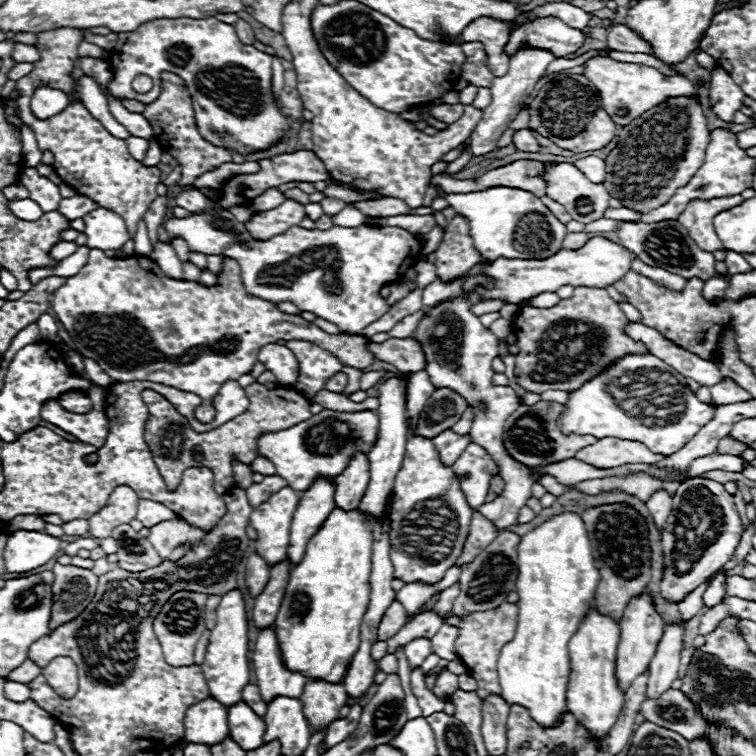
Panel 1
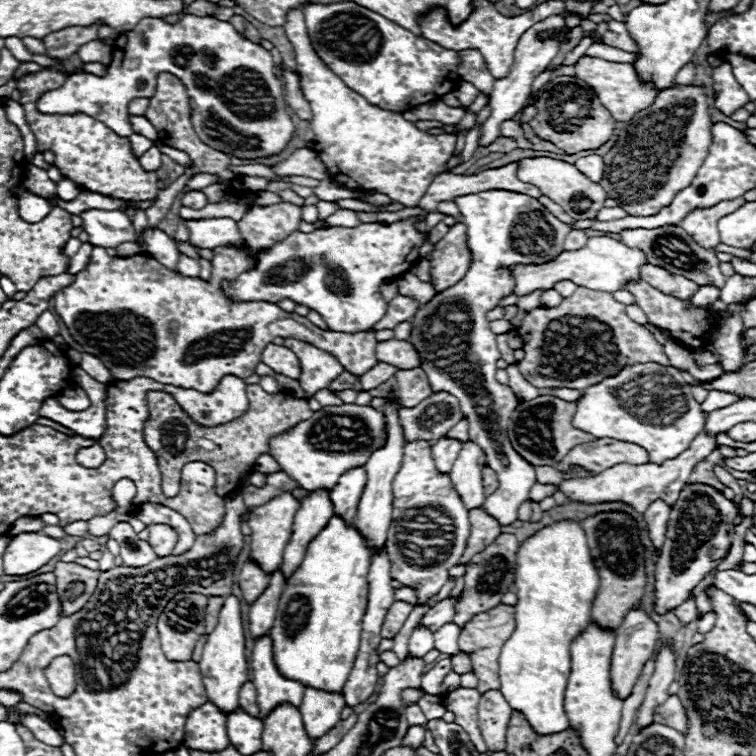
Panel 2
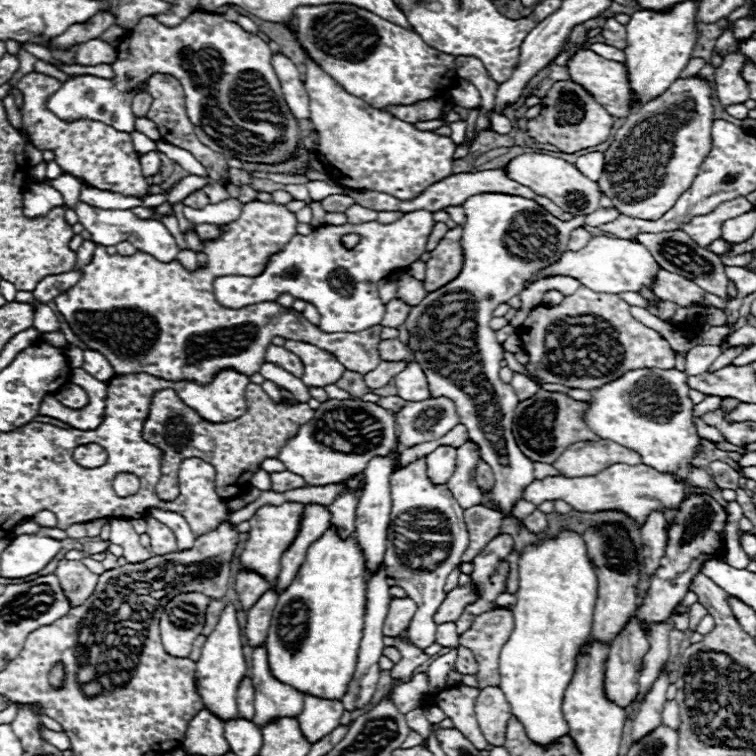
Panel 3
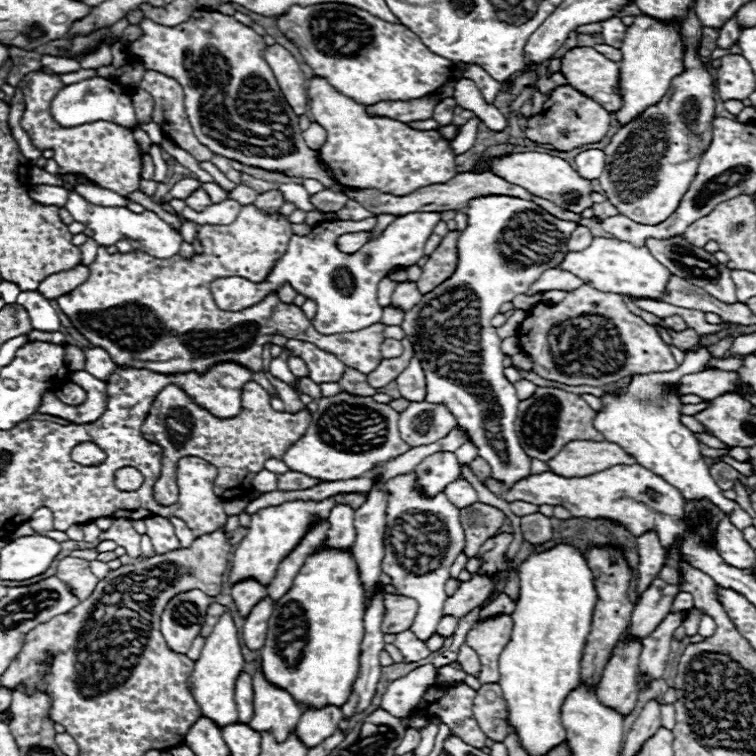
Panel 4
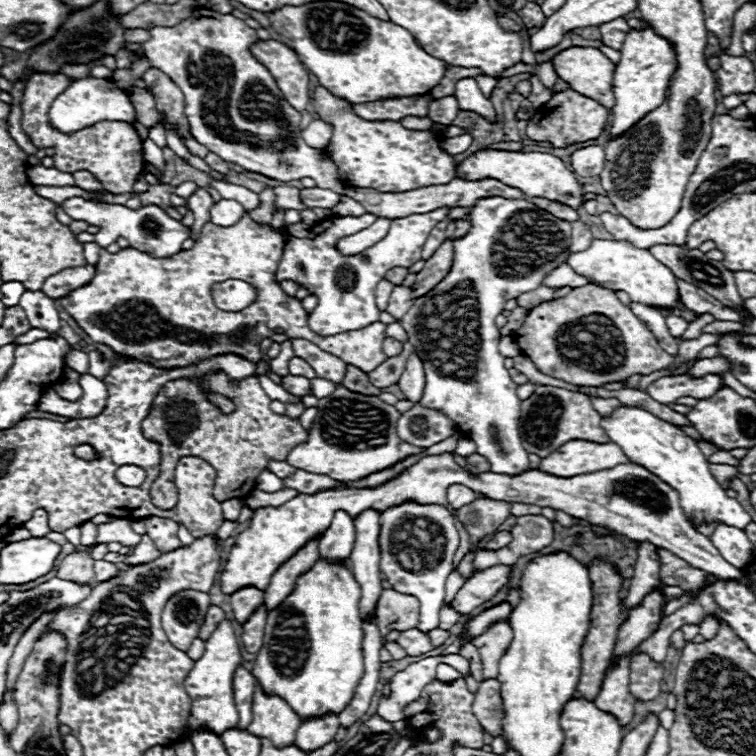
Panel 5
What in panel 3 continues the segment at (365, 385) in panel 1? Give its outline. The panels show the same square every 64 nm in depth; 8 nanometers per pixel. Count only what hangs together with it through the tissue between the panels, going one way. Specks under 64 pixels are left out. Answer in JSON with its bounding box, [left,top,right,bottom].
[364,362,406,390]

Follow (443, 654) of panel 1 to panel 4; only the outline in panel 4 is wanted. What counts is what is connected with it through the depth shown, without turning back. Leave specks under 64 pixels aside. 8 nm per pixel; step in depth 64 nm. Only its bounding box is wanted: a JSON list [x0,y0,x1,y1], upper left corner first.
[438,616,458,636]

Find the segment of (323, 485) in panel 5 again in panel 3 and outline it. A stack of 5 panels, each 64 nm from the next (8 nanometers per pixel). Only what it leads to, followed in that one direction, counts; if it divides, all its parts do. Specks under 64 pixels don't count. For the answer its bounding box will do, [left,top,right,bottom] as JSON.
[272,472,308,492]

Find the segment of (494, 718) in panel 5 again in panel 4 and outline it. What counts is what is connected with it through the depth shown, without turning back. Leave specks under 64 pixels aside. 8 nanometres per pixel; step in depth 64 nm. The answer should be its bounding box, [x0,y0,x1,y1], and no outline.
[474,684,510,742]

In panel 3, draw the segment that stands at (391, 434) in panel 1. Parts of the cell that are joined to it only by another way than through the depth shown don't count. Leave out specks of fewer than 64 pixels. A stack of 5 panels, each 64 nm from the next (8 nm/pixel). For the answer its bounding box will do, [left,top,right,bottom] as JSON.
[356,456,394,576]

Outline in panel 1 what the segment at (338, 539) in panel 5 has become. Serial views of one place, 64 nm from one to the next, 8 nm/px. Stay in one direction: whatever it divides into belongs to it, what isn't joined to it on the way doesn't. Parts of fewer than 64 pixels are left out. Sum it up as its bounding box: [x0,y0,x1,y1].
[336,454,370,510]

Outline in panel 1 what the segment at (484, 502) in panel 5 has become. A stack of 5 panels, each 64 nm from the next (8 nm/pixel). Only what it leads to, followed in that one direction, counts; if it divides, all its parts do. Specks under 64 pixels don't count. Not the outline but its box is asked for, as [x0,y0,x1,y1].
[456,512,498,566]

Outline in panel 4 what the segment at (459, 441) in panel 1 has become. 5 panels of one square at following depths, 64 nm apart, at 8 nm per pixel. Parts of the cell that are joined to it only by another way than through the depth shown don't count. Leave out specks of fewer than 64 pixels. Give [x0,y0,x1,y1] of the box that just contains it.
[414,452,462,496]

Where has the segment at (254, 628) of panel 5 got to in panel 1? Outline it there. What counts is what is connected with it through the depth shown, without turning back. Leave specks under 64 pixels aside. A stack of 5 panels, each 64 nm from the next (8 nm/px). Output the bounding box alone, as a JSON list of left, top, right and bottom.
[252,560,290,630]

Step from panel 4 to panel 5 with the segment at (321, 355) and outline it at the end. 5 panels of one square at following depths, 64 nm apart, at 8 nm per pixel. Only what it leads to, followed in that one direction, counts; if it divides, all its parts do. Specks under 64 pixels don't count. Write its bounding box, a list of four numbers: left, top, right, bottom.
[292,338,346,384]

